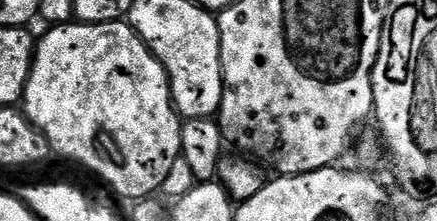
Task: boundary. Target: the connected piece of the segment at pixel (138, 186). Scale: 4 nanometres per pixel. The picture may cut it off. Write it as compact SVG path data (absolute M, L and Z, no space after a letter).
M124 19L102 24L70 22L48 31L36 41L33 50L33 65L23 97L26 118L49 139L49 147L56 155L58 152L82 164L128 202L160 193L175 158L181 156L183 120L173 105L167 70L159 58L151 54L143 38Z

